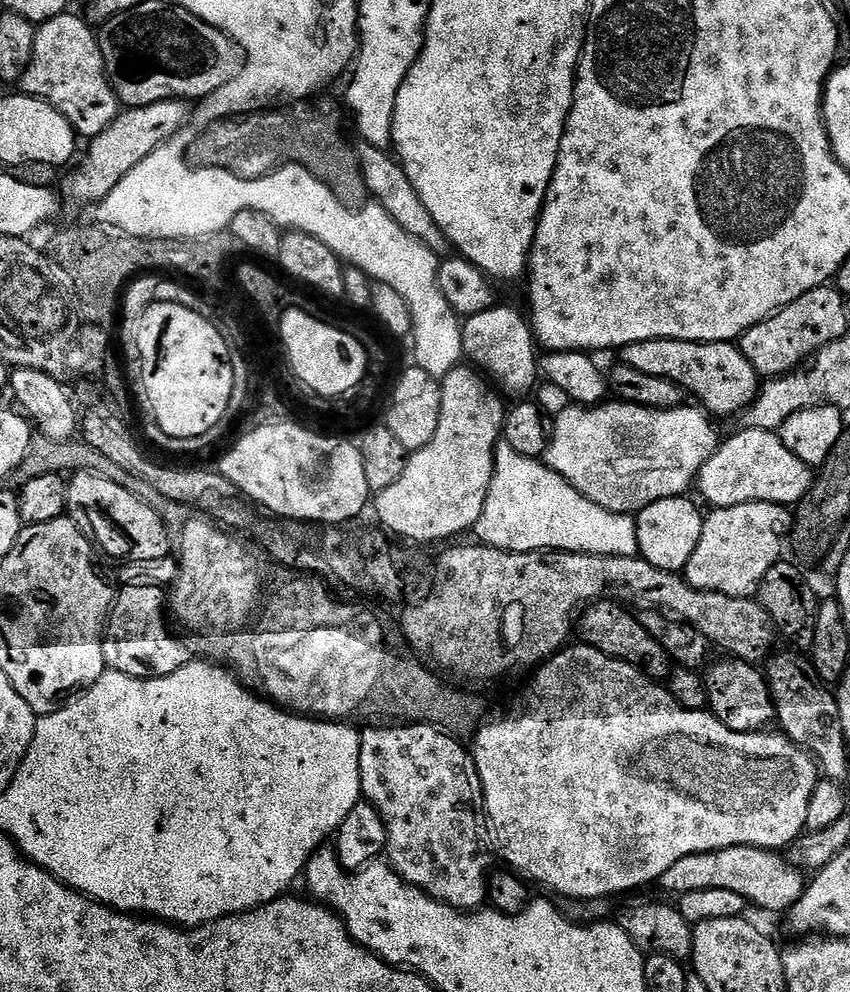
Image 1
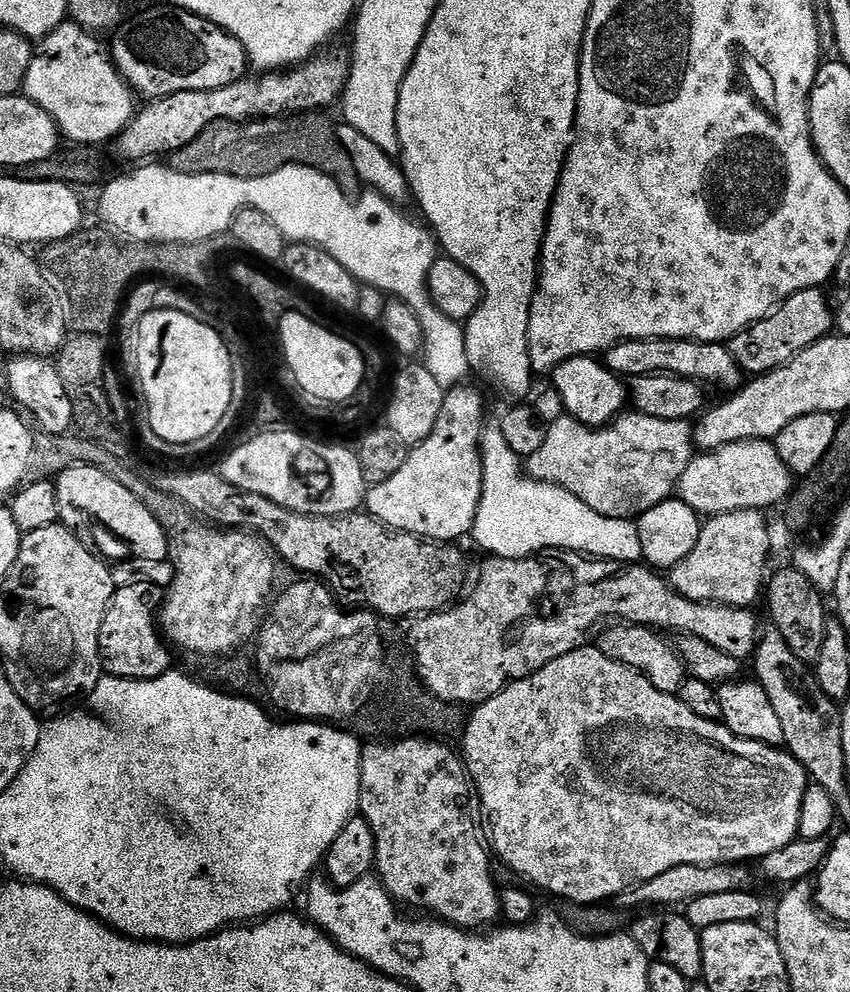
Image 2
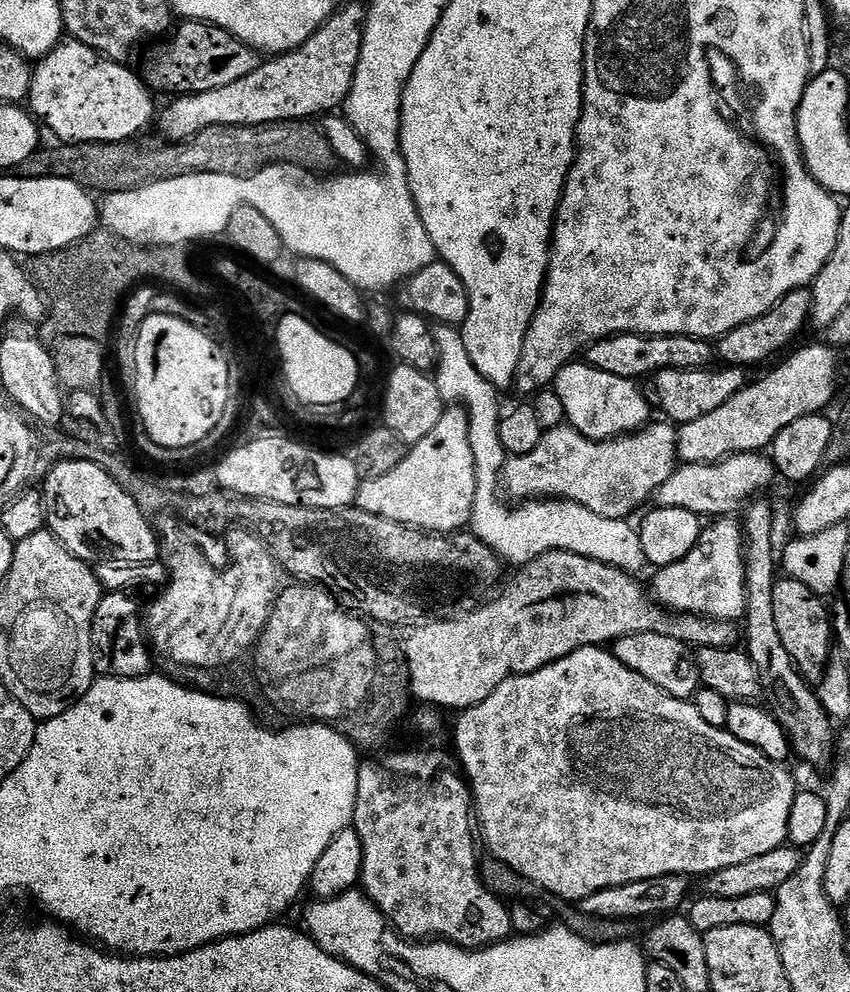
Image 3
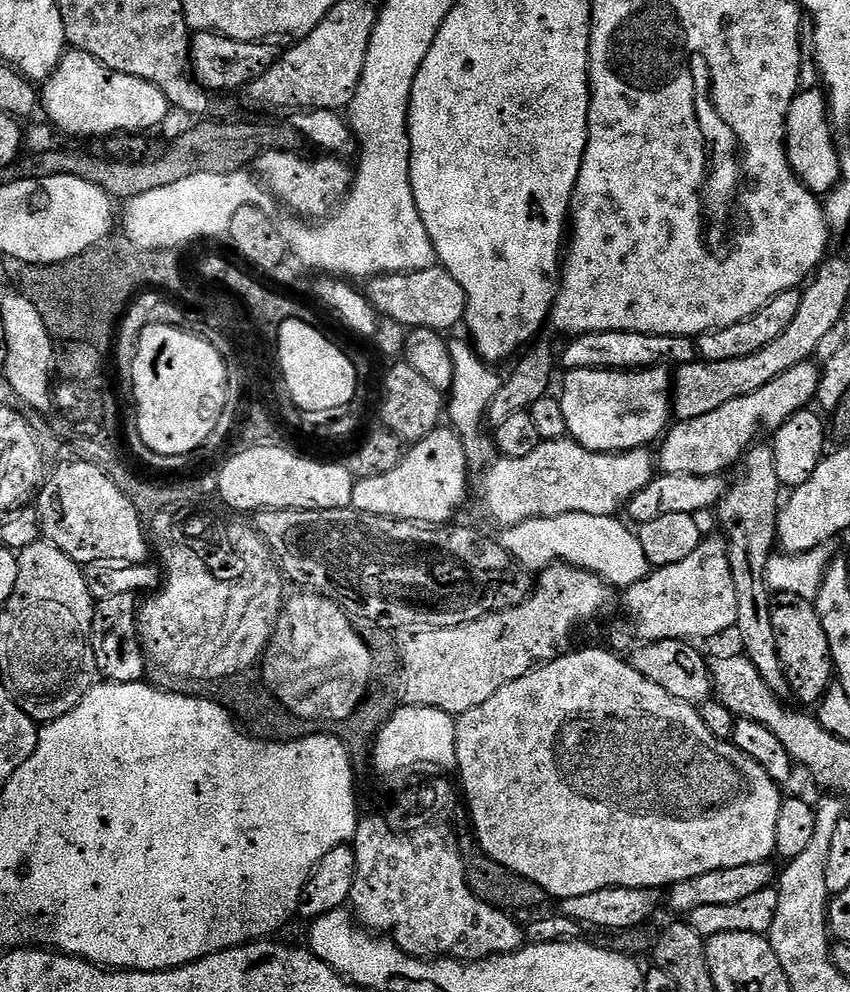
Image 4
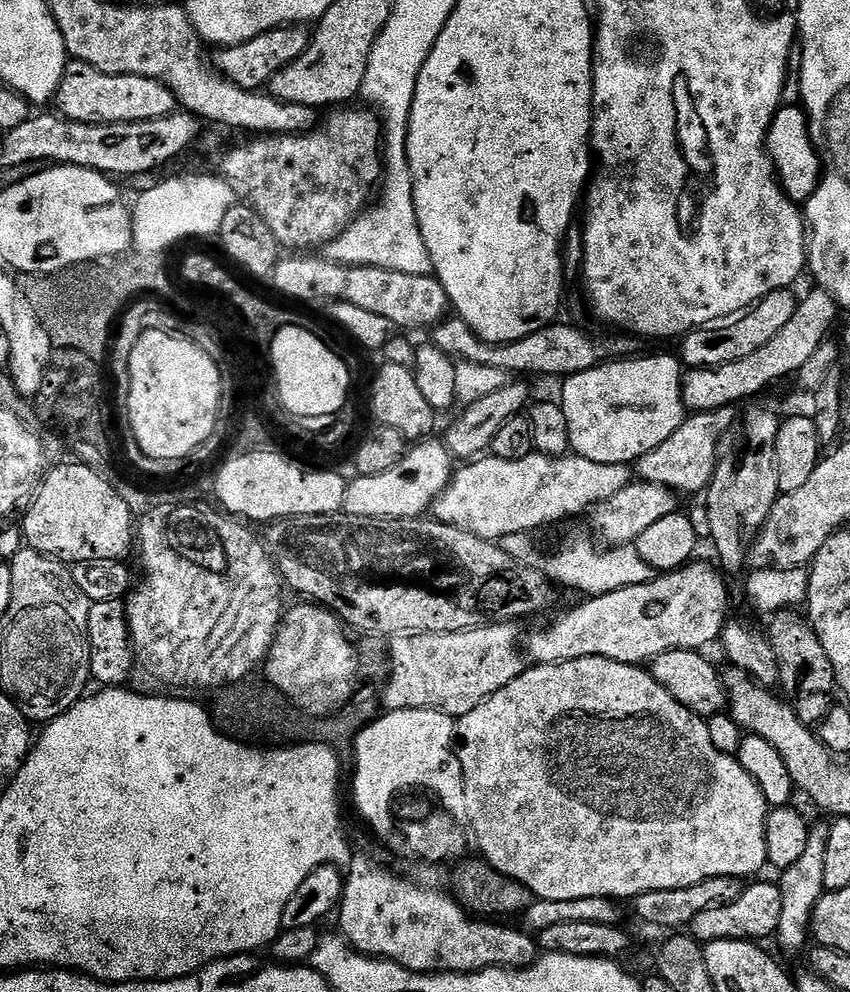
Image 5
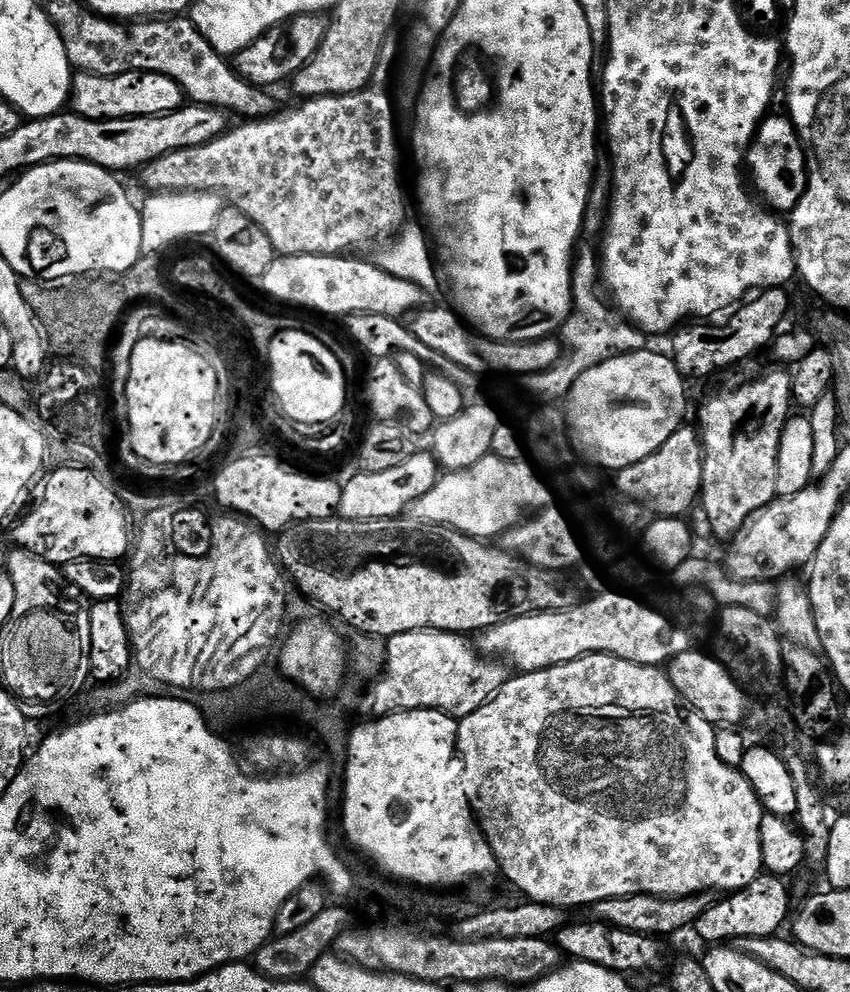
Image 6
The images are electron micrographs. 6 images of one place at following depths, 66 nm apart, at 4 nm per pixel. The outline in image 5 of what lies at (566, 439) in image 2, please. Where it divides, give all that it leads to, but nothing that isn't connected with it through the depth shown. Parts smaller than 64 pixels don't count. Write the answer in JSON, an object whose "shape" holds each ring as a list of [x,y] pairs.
{"shape":[[[488,454],[465,463],[461,468],[464,469],[461,472],[459,469],[453,475],[452,480],[444,487],[442,495],[432,503],[431,515],[444,524],[467,528],[469,532],[493,542],[503,541],[505,536],[535,533],[535,528],[556,524],[567,516],[580,516],[588,507],[589,511],[593,506],[614,498],[614,494],[618,494],[618,490],[622,490],[630,482],[629,465],[590,462],[590,458],[582,458],[575,454],[533,454],[521,460],[503,460]]]}

